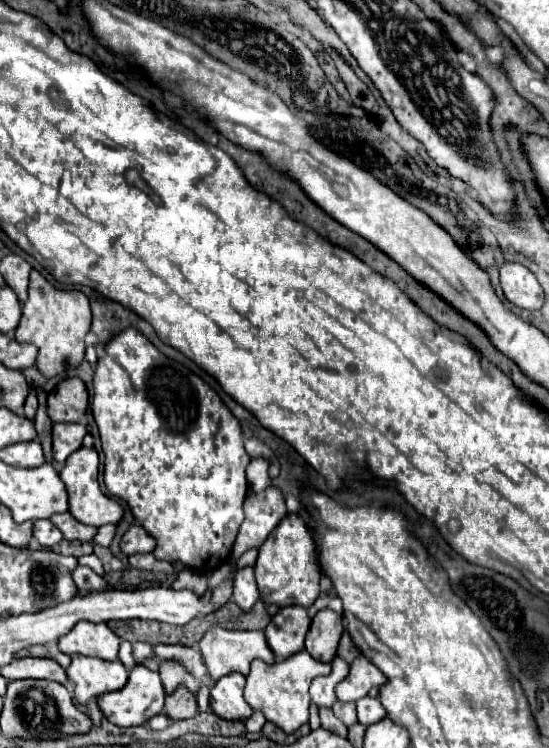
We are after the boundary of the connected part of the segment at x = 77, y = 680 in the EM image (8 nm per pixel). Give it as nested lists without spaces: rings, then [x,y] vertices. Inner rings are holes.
[[[72,656],[72,664],[66,670],[68,680],[74,684],[74,698],[78,704],[86,704],[90,698],[120,690],[126,680],[126,668],[120,660],[108,662],[92,656]]]

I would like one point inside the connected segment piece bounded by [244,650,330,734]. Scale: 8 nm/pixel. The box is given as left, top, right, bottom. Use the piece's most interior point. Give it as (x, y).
(280, 691)

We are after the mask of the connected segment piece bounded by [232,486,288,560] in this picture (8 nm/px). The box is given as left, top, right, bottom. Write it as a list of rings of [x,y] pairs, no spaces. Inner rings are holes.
[[[270,486],[260,494],[248,494],[244,500],[244,522],[238,530],[238,538],[232,550],[232,560],[238,560],[246,550],[262,546],[268,534],[288,514],[284,496],[278,488]]]

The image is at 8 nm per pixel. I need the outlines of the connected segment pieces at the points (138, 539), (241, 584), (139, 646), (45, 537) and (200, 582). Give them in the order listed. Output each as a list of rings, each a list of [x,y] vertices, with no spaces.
[[[132,524],[120,542],[120,548],[126,556],[138,554],[138,552],[152,552],[154,546],[156,546],[156,540],[150,538],[150,534],[144,532],[144,528],[138,524]]]
[[[244,568],[236,572],[234,578],[234,602],[244,610],[252,610],[258,602],[258,586],[254,580],[254,568]]]
[[[136,642],[136,644],[134,644],[134,658],[136,658],[138,664],[142,664],[144,658],[154,658],[152,646],[150,646],[150,644],[142,644],[142,642]]]
[[[36,520],[34,522],[34,538],[44,548],[56,548],[62,540],[62,534],[56,526],[52,526],[50,520]]]
[[[190,570],[180,572],[176,582],[172,584],[172,588],[178,588],[178,590],[188,588],[188,590],[194,590],[196,594],[202,596],[206,592],[206,576],[202,572],[190,572]]]

